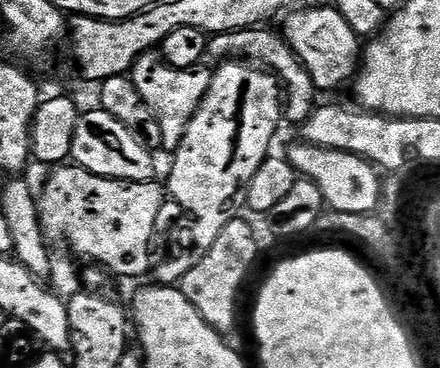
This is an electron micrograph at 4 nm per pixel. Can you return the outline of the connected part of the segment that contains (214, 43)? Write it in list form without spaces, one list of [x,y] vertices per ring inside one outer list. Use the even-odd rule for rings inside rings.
[[[248,27],[245,31],[213,35],[208,41],[208,55],[216,58],[216,61],[228,61],[235,57],[237,60],[251,61],[253,64],[267,69],[282,84],[282,91],[286,96],[286,102],[282,107],[283,118],[287,122],[289,119],[296,125],[303,125],[318,106],[318,100],[316,100],[318,92],[314,85],[314,77],[310,77],[310,73],[294,53],[294,49],[290,49],[290,45],[284,40],[283,34],[279,30],[268,30],[272,29]]]

